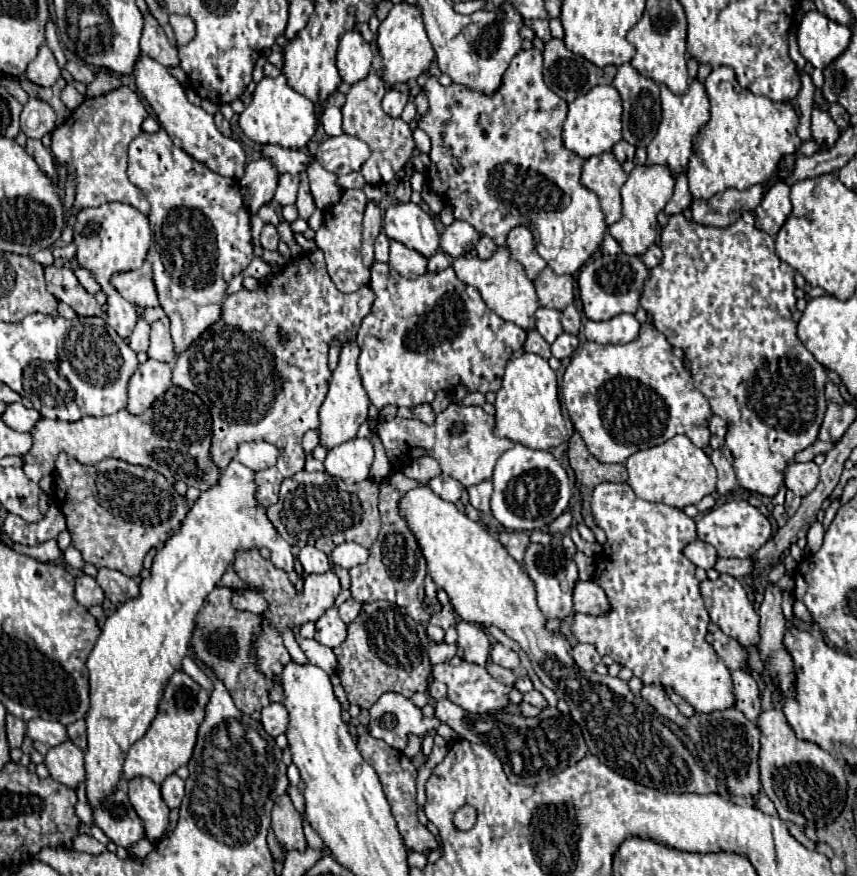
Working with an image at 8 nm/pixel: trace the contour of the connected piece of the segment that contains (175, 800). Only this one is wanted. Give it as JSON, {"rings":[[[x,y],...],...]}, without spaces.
{"rings":[[[171,774],[161,784],[161,796],[163,796],[163,800],[165,800],[165,804],[169,808],[179,808],[181,798],[183,798],[183,792],[185,792],[185,782],[177,774]]]}

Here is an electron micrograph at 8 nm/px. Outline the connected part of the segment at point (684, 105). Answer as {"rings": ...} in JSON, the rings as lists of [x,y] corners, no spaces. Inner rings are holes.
{"rings":[[[691,78],[689,90],[685,94],[673,94],[665,84],[661,84],[661,124],[653,138],[653,142],[647,146],[647,164],[665,164],[669,166],[671,174],[677,176],[679,172],[687,170],[687,160],[691,156],[691,140],[699,132],[701,126],[709,120],[709,98],[705,94],[703,82],[697,78]]]}

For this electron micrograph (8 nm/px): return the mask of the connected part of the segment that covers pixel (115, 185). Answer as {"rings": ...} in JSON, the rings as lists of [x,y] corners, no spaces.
{"rings":[[[127,86],[97,98],[85,98],[83,104],[51,134],[51,152],[59,164],[71,164],[77,172],[75,208],[97,208],[107,202],[131,204],[149,214],[149,200],[127,178],[127,146],[141,132],[147,110],[139,96]]]}

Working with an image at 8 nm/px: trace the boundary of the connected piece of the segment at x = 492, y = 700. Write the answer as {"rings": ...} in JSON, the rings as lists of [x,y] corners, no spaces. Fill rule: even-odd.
{"rings":[[[465,660],[459,666],[451,666],[451,664],[437,664],[437,666],[433,666],[433,678],[441,680],[443,684],[447,684],[449,700],[453,704],[461,706],[467,712],[475,712],[475,714],[487,714],[487,712],[505,708],[509,704],[509,692],[513,690],[513,686],[495,682],[487,674],[487,670],[483,666],[477,666],[477,664],[465,662]]]}

